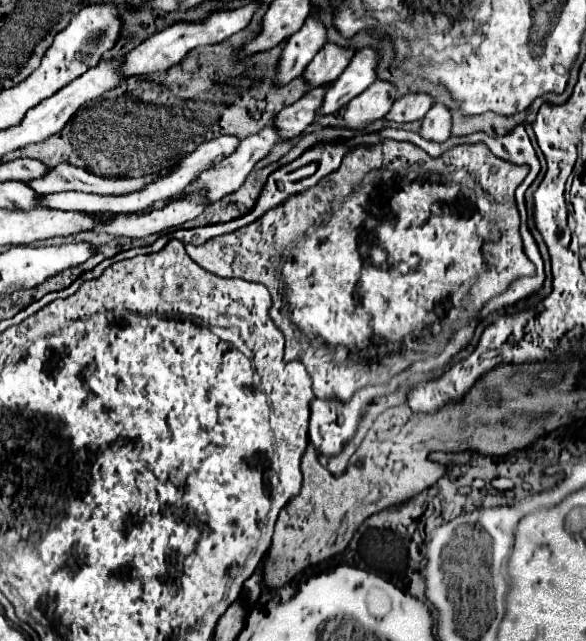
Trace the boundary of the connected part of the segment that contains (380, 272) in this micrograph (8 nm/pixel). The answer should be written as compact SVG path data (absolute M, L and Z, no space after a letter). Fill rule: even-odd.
M383 141L373 147L357 147L343 159L339 171L325 177L313 189L267 211L255 223L229 235L215 237L201 247L185 247L187 255L205 271L219 277L257 281L269 289L273 297L271 317L285 335L285 361L303 361L313 379L313 393L319 399L327 399L331 395L351 399L351 395L365 385L375 385L379 381L385 383L391 375L407 369L413 361L431 357L447 345L447 341L435 341L431 325L447 327L453 333L457 327L467 325L473 313L481 309L479 301L471 301L469 291L475 279L487 269L481 247L491 235L491 221L487 215L491 205L485 197L479 201L479 195L471 195L469 203L469 195L463 193L459 185L415 179L411 165L405 161L419 165L419 177L431 171L431 157L411 143ZM387 161L393 163L387 171L383 171ZM323 213L327 213L327 223L313 225L315 221L323 221ZM285 255L291 255L289 261L283 261ZM287 317L289 323L301 331L301 335L287 335ZM345 381L353 381L353 389L327 389L329 385L343 385Z

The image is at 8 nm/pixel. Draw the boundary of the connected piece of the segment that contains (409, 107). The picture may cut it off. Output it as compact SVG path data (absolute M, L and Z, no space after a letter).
M409 93L409 95L405 95L393 103L393 107L385 115L385 119L395 121L395 123L409 123L409 121L423 119L429 109L431 109L431 97L429 95Z

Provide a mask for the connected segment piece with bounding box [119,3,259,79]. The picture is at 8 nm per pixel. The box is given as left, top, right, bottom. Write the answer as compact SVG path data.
M249 3L249 5L245 5L241 9L235 9L235 11L219 11L219 13L213 13L203 23L175 23L169 29L151 35L147 41L143 41L135 49L131 49L125 55L119 73L121 73L123 79L129 79L129 77L135 77L135 75L149 75L149 73L165 71L165 69L177 65L191 49L201 47L201 45L221 43L223 39L227 39L227 37L235 35L237 31L245 29L257 9L259 9L259 3Z

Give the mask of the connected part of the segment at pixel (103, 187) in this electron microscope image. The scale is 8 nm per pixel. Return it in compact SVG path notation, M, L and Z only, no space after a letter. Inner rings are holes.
M59 163L55 167L49 167L47 173L35 181L27 181L31 189L39 195L49 195L49 193L59 193L59 191L83 191L83 193L97 193L97 195L125 195L135 189L141 189L147 181L167 173L163 169L161 173L145 175L139 179L109 179L109 177L99 177L93 175L85 169Z

